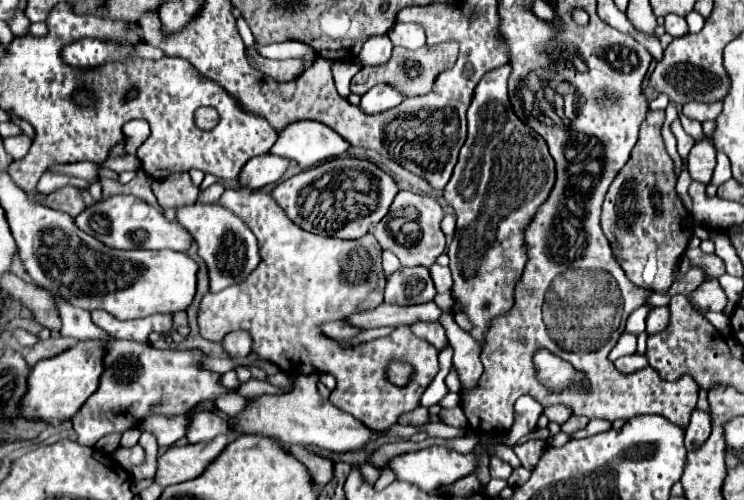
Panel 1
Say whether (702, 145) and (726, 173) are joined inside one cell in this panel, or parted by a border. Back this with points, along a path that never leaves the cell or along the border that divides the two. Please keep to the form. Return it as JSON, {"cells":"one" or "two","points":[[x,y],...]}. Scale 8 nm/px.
{"cells":"two","points":[[710,183],[716,166],[716,157],[718,151]]}

